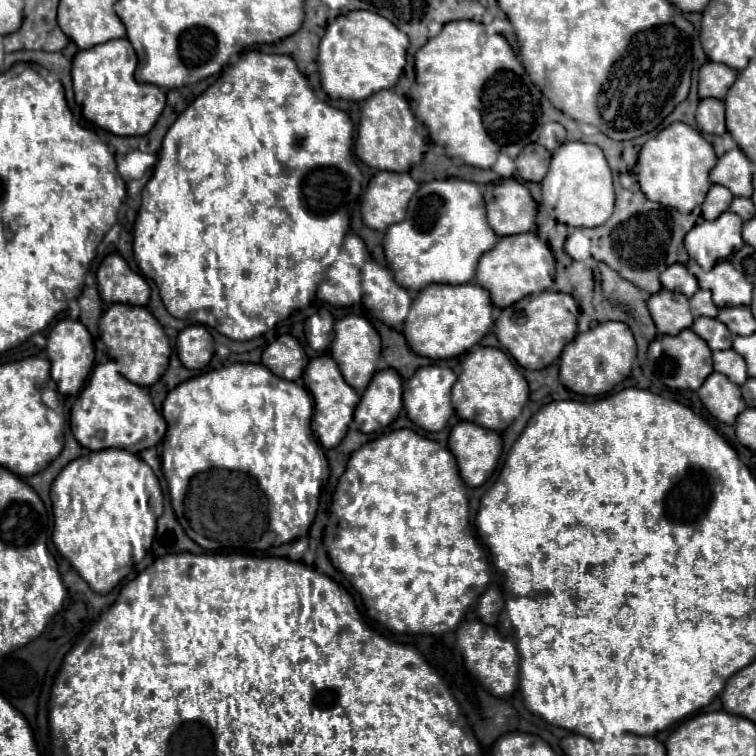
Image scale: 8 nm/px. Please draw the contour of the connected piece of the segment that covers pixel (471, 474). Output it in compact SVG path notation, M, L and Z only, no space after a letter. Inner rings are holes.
M458 422L450 432L448 448L456 456L462 480L476 488L496 470L502 452L502 438L498 432L474 422Z

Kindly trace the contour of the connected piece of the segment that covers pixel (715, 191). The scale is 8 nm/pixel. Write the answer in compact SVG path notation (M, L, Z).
M714 184L714 186L710 188L704 204L702 204L702 216L704 216L706 220L716 220L724 210L728 210L732 198L734 198L734 196L732 196L732 192L730 192L728 188Z

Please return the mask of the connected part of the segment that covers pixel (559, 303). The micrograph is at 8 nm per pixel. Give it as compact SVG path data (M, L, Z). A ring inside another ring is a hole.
M542 292L522 298L502 310L496 320L496 336L504 350L526 370L542 370L550 366L562 348L576 336L579 307L572 296L560 292Z

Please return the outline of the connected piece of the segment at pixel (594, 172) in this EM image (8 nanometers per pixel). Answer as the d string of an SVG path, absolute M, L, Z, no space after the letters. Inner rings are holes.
M564 142L564 146L552 154L548 176L542 180L542 202L562 224L586 228L602 226L614 210L612 172L604 152L596 144Z

